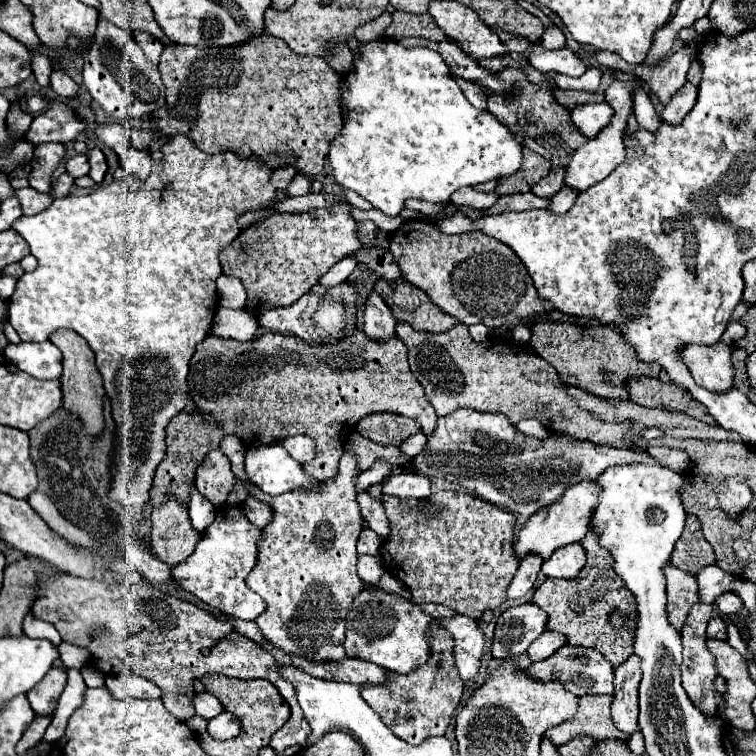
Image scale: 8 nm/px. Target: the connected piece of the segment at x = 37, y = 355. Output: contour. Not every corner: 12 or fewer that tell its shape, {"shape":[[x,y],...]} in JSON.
{"shape":[[50,341],[10,343],[6,361],[40,381],[62,377]]}

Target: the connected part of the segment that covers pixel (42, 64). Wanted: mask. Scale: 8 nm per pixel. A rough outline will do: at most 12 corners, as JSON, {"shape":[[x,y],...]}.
{"shape":[[32,53],[32,69],[42,87],[50,87],[50,61],[46,55]]}

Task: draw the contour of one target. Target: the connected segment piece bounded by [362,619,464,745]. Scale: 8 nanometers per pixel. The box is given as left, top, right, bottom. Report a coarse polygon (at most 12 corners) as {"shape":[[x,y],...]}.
{"shape":[[428,627],[430,659],[364,701],[410,745],[444,735],[464,683],[450,633]]}

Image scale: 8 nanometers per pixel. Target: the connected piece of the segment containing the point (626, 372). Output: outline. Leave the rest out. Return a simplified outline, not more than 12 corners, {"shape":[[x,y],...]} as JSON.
{"shape":[[532,325],[530,345],[568,385],[628,399],[630,375],[658,379],[616,329]]}

